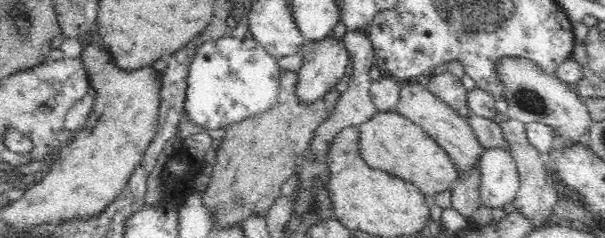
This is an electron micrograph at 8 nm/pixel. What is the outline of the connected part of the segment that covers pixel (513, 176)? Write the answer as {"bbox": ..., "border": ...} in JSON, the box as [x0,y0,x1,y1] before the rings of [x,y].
{"bbox":[478,147,520,209],"border":[[[500,147],[486,149],[478,165],[482,205],[495,209],[513,202],[520,188],[520,179],[511,153]]]}

